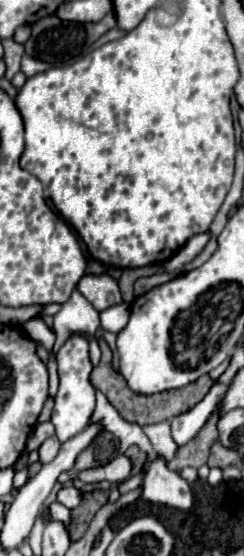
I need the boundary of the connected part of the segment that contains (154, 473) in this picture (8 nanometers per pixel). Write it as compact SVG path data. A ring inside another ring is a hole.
M160 455L148 457L144 463L146 475L142 481L142 497L152 503L162 503L176 509L192 509L194 495L186 479L166 467L166 459Z

